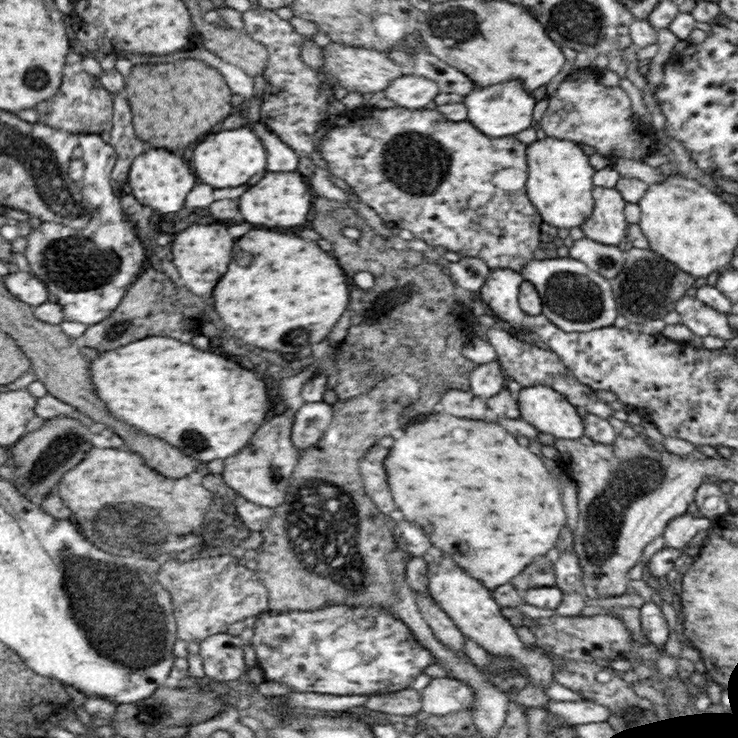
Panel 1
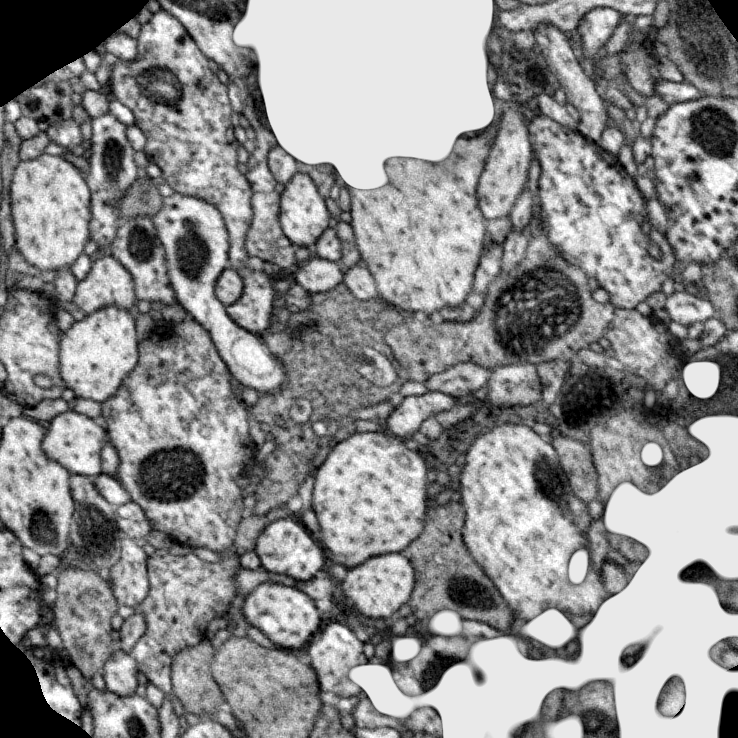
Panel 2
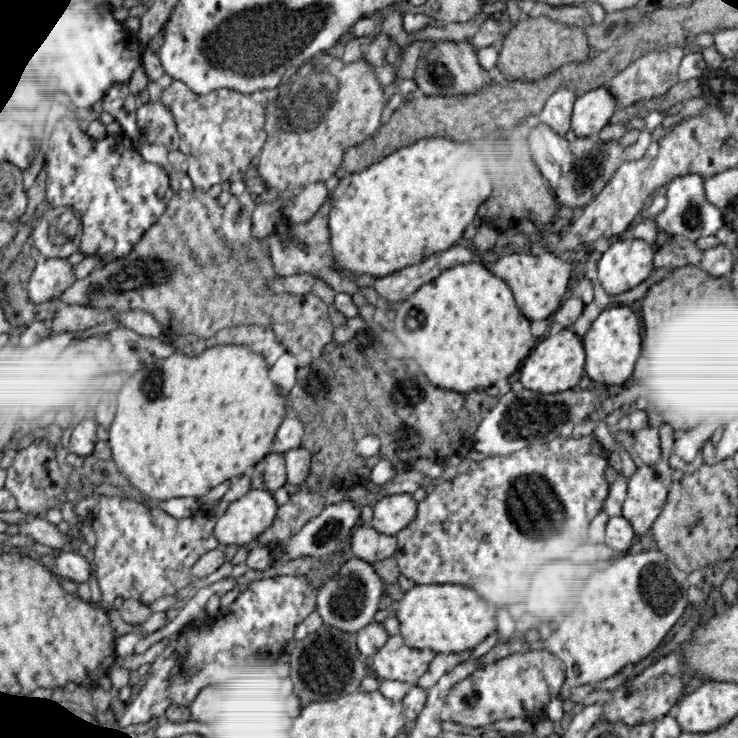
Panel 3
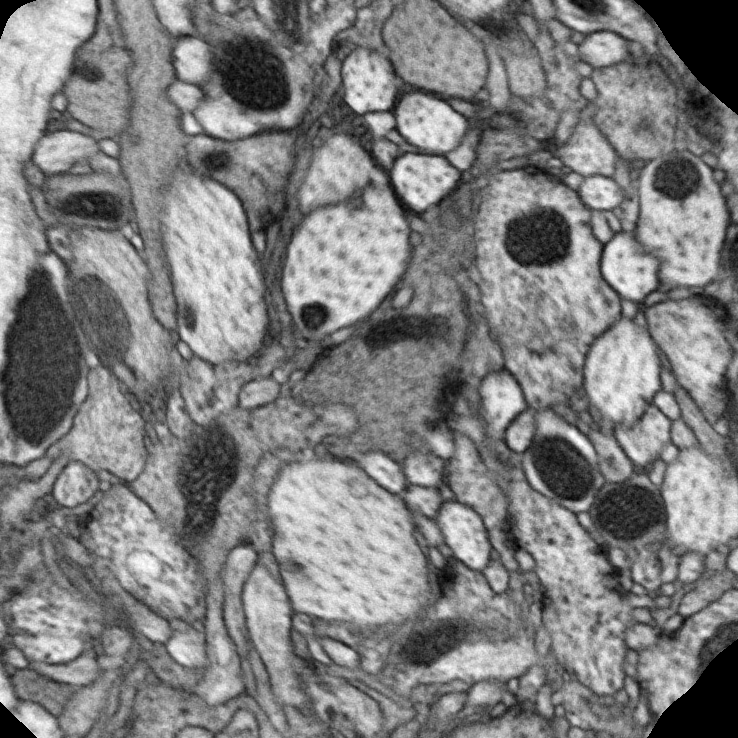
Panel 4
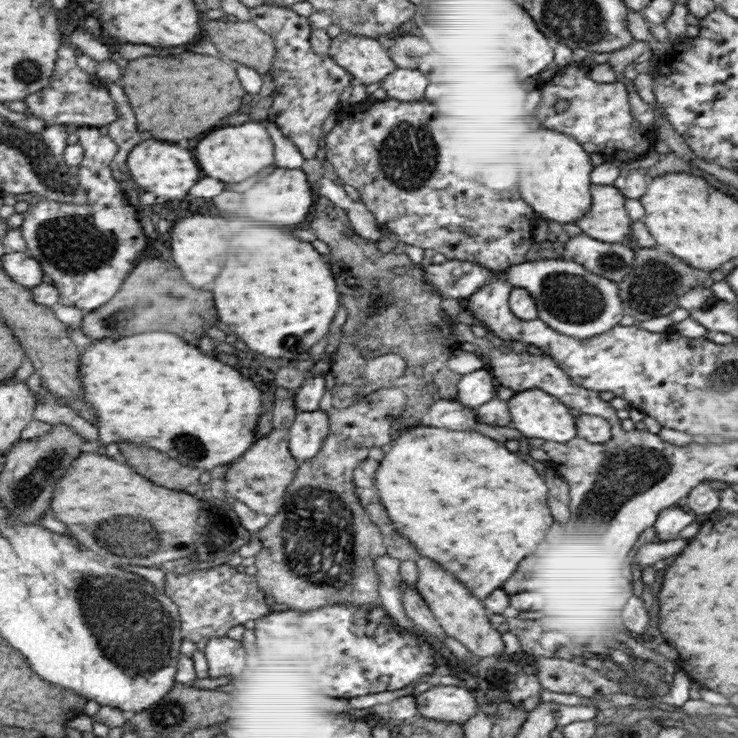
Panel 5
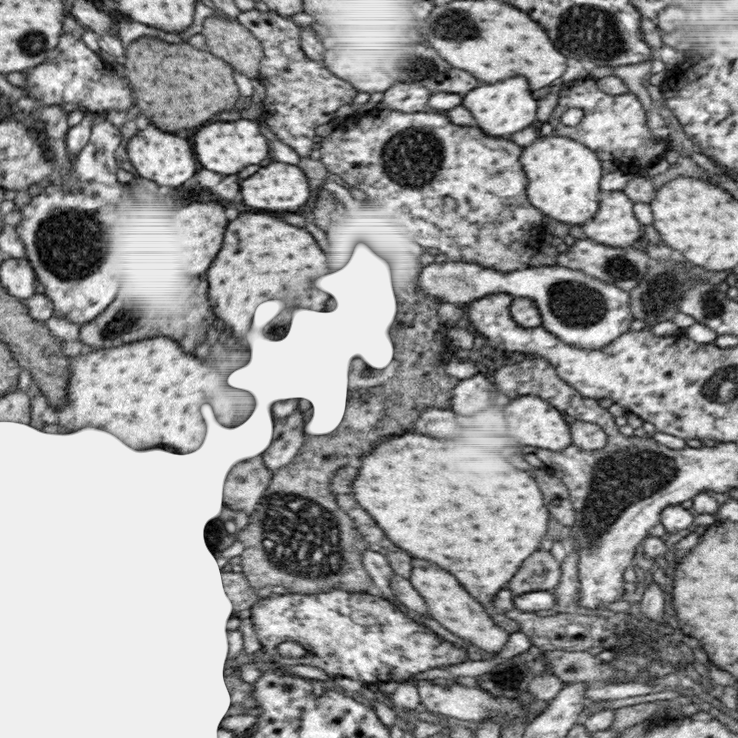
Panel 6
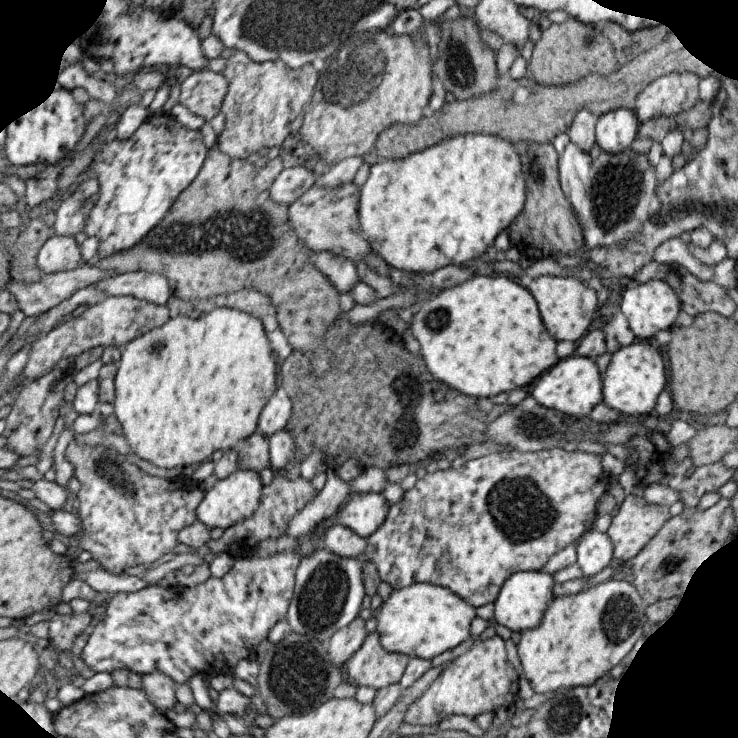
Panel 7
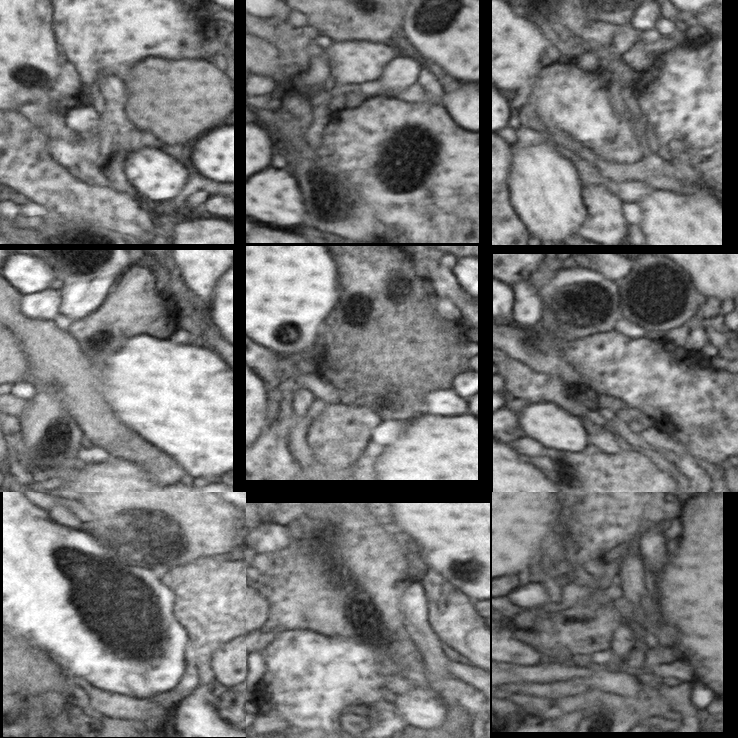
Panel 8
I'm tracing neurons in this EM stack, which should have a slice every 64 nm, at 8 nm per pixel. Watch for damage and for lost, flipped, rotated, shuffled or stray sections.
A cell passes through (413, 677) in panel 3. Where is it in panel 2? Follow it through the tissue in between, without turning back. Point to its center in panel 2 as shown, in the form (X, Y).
(108, 281)

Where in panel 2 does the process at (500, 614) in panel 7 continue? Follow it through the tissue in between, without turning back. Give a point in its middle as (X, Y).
(76, 440)

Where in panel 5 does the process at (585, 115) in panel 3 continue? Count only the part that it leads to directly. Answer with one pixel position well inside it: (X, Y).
(19, 265)

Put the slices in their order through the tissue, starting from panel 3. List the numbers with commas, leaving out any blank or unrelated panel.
3, 8, 7, 4, 1, 5, 6, 2

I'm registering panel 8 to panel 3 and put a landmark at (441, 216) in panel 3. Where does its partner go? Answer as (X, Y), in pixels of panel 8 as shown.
(186, 369)

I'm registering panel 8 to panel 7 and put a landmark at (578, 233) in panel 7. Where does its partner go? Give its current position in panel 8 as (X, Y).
(129, 272)

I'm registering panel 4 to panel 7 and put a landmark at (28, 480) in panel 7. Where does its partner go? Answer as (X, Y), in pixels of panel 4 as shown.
(422, 731)

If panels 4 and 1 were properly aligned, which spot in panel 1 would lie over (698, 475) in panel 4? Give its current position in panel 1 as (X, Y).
(670, 211)

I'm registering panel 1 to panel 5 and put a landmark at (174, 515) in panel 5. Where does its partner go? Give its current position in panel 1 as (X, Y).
(174, 505)

